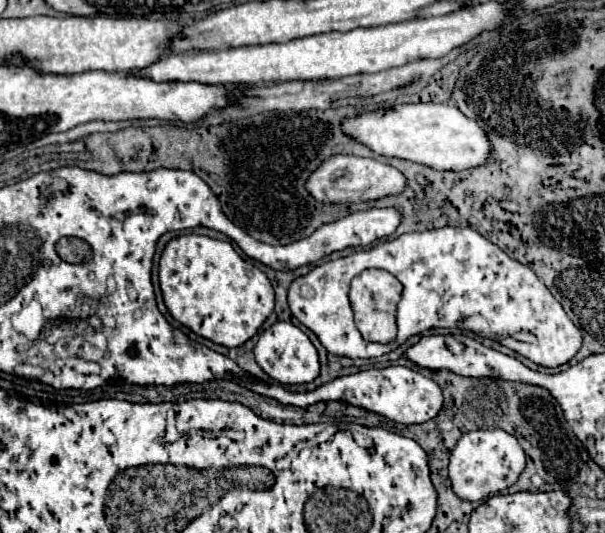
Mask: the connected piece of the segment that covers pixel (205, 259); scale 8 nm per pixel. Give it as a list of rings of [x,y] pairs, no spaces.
[[[195,233],[173,237],[165,245],[159,259],[159,285],[175,321],[223,347],[239,347],[251,339],[275,307],[265,273],[243,261],[229,241]]]

